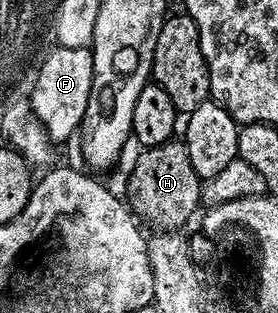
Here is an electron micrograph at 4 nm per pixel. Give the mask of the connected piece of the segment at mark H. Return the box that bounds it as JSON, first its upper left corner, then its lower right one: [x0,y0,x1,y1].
[125,141,204,231]

